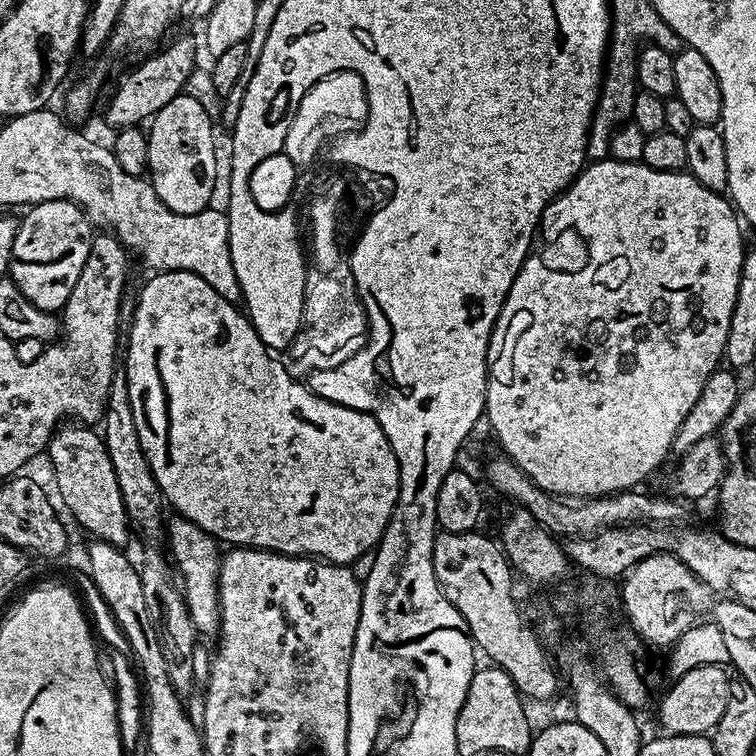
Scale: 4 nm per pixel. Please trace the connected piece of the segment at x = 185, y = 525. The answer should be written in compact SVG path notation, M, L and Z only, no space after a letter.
M183 518L175 519L169 519L166 524L166 548L170 553L171 563L182 581L186 606L194 628L201 637L215 637L220 631L221 545L213 536L206 534L206 530L194 526L194 522Z

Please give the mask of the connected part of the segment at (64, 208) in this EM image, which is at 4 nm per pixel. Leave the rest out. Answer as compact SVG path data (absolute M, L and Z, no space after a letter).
M47 200L41 204L31 205L28 212L17 223L16 237L12 261L8 267L8 276L38 306L38 310L59 313L64 303L70 298L70 290L74 290L74 282L78 282L78 274L82 274L82 266L86 266L86 254L90 254L94 225L88 221L88 215L78 205L69 200Z

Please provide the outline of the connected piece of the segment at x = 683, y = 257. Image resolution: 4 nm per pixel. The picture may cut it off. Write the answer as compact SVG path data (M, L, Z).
M611 158L585 166L559 197L548 205L547 212L552 218L565 212L576 220L576 224L580 225L594 246L592 261L588 264L587 271L580 275L565 276L549 272L534 260L524 268L519 280L514 281L516 287L508 291L506 302L496 320L496 345L488 366L484 403L486 424L488 420L497 442L504 447L501 448L503 455L509 456L538 487L547 492L556 488L552 495L561 498L610 496L639 487L639 483L669 456L674 438L682 426L682 418L686 418L694 402L698 402L698 394L702 394L706 378L710 378L710 374L721 367L726 338L730 334L730 318L734 314L734 301L738 299L738 278L742 278L742 262L746 251L745 229L731 199L702 186L702 182L698 182L698 178L694 178L691 172L654 170L642 162Z

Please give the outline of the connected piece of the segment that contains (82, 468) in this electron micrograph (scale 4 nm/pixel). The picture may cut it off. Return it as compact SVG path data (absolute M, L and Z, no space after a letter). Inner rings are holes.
M61 425L53 433L46 449L52 459L59 485L55 495L61 500L61 505L64 503L68 507L69 514L89 532L89 537L107 544L124 546L128 534L130 535L130 525L122 500L122 490L118 488L104 439L87 425L70 425Z

